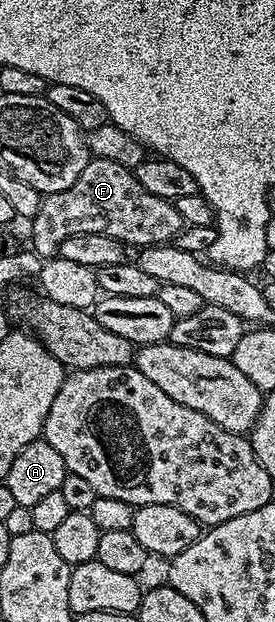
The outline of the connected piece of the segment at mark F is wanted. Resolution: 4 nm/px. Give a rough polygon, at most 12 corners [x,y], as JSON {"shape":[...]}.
{"shape":[[91,158],[28,224],[53,257],[68,235],[171,243],[183,227],[131,169]]}

